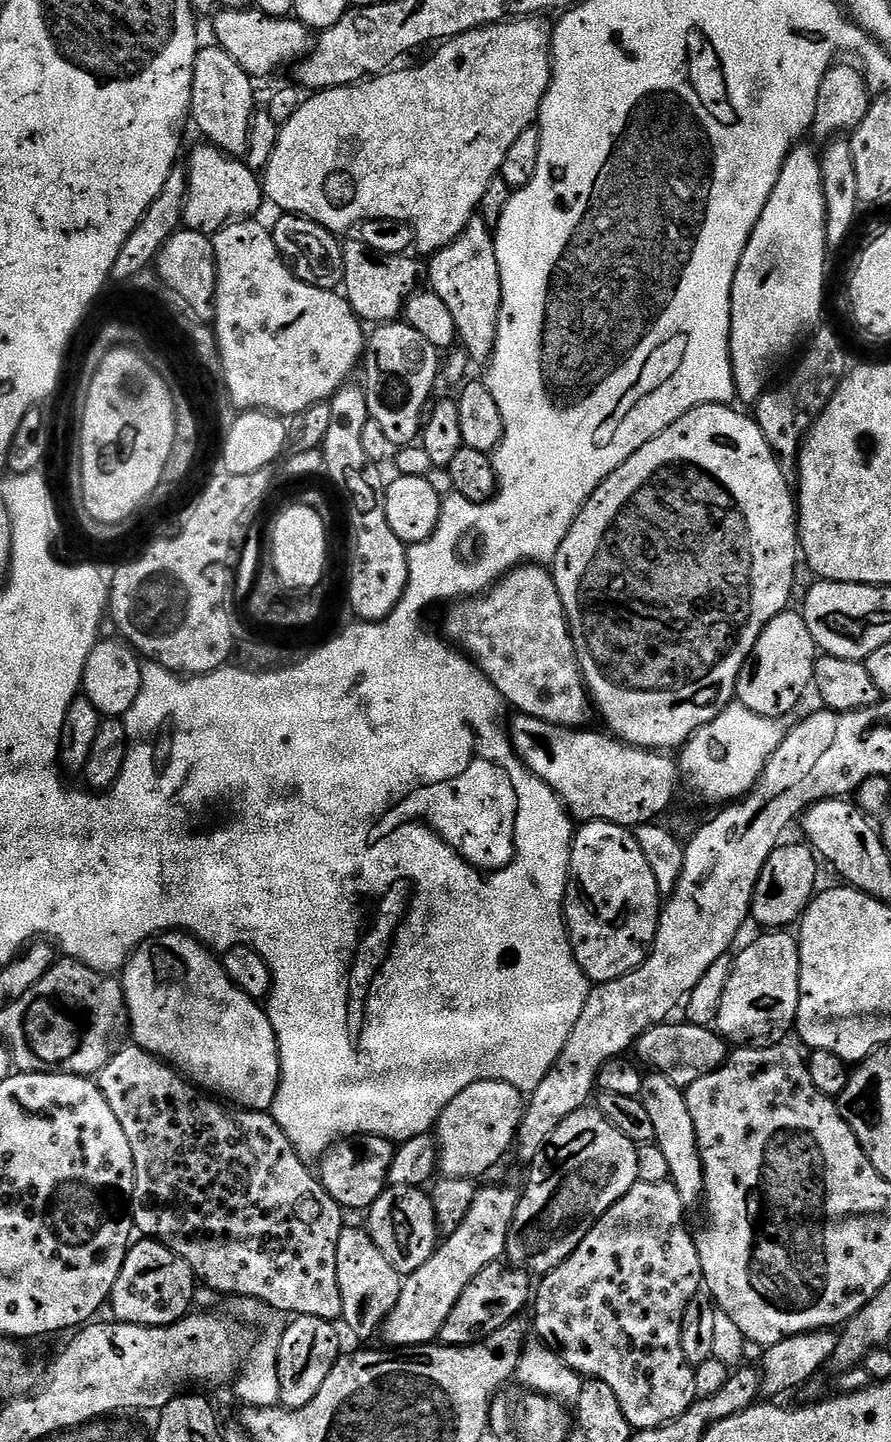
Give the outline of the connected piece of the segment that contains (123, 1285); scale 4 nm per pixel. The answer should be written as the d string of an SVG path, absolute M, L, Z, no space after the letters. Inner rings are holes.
M140 1238L129 1247L126 1258L122 1262L122 1270L118 1270L118 1282L114 1282L114 1290L110 1297L111 1319L121 1324L137 1324L138 1326L170 1326L177 1324L183 1316L193 1311L192 1300L198 1296L196 1273L178 1254L174 1254L157 1240Z

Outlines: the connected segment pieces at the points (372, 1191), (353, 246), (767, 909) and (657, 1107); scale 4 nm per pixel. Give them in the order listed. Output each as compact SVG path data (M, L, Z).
M353 1136L339 1140L337 1144L330 1145L318 1161L320 1184L326 1190L326 1194L330 1194L330 1198L334 1198L334 1202L340 1204L341 1209L361 1208L361 1210L367 1210L374 1202L378 1202L378 1198L384 1193L385 1188L389 1187L388 1175L390 1166L394 1162L396 1149L397 1145L384 1136Z
M353 238L349 244L343 245L344 249L344 282L343 295L349 306L356 311L361 321L372 326L379 326L401 319L404 305L408 297L417 291L416 279L421 279L422 268L415 264L417 261L411 255L401 254L387 256L368 247L363 240Z
M781 843L777 846L770 858L766 858L762 874L758 874L758 886L754 886L751 919L757 920L764 930L784 930L795 925L818 891L816 864L818 865L818 857L807 843Z
M649 1071L642 1082L638 1099L642 1106L646 1106L646 1115L654 1125L654 1142L666 1158L668 1180L678 1190L678 1198L682 1198L685 1209L692 1210L695 1204L701 1203L704 1194L704 1171L694 1134L694 1118L690 1118L685 1089L676 1088L670 1078Z

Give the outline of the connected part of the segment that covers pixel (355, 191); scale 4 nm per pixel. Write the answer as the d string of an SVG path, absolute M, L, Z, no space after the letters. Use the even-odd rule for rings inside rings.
M513 18L499 24L488 24L485 28L475 28L443 41L437 47L440 49L429 60L422 61L417 68L397 67L395 70L381 72L379 76L365 78L359 84L348 84L345 88L327 88L325 92L309 95L312 97L309 100L307 97L301 103L298 114L294 114L294 118L290 118L290 122L281 127L278 146L274 146L274 154L270 154L270 162L264 167L262 183L267 203L277 204L281 213L304 216L337 234L343 234L347 228L355 229L364 221L374 218L391 218L396 215L403 219L412 219L417 235L415 255L430 258L435 252L454 242L458 234L462 234L465 226L474 219L482 202L482 194L486 194L486 186L490 186L490 182L499 177L502 162L506 162L506 150L510 150L522 130L537 123L542 98L548 93L552 81L550 28L542 21L540 18Z

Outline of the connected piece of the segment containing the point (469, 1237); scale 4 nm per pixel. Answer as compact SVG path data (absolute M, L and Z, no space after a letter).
M481 1187L476 1193L474 1203L470 1206L470 1211L466 1214L466 1219L462 1221L462 1226L458 1226L458 1230L454 1230L454 1234L450 1234L447 1238L439 1241L437 1250L430 1258L426 1258L426 1262L422 1262L422 1266L418 1266L418 1270L407 1273L403 1277L400 1285L400 1293L398 1294L398 1302L394 1306L394 1310L390 1310L387 1320L384 1322L382 1329L382 1337L384 1336L385 1345L392 1348L409 1348L415 1344L431 1344L439 1337L442 1326L446 1326L446 1318L450 1318L450 1310L454 1310L454 1306L458 1302L458 1298L462 1298L462 1290L466 1290L466 1286L470 1286L470 1282L474 1282L474 1278L478 1274L482 1274L482 1270L486 1270L486 1266L497 1263L508 1251L508 1231L512 1225L512 1219L514 1218L514 1210L518 1206L520 1201L520 1192L517 1189L512 1188L484 1188Z

